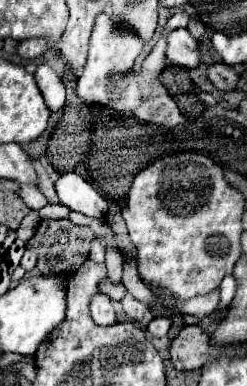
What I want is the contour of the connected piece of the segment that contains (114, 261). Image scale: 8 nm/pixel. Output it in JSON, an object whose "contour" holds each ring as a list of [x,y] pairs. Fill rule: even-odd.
{"contour":[[[95,237],[101,241],[101,245],[105,247],[105,267],[107,267],[107,275],[111,277],[111,281],[119,283],[121,281],[121,263],[123,263],[123,255],[117,247],[111,247],[111,245],[105,245],[101,237]]]}

